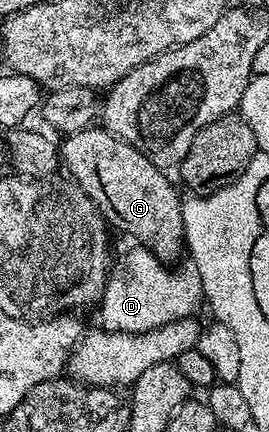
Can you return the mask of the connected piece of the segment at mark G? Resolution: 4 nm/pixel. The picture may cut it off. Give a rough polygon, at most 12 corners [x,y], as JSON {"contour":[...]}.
{"contour":[[103,126],[64,136],[67,175],[163,262],[186,248],[176,193]]}

